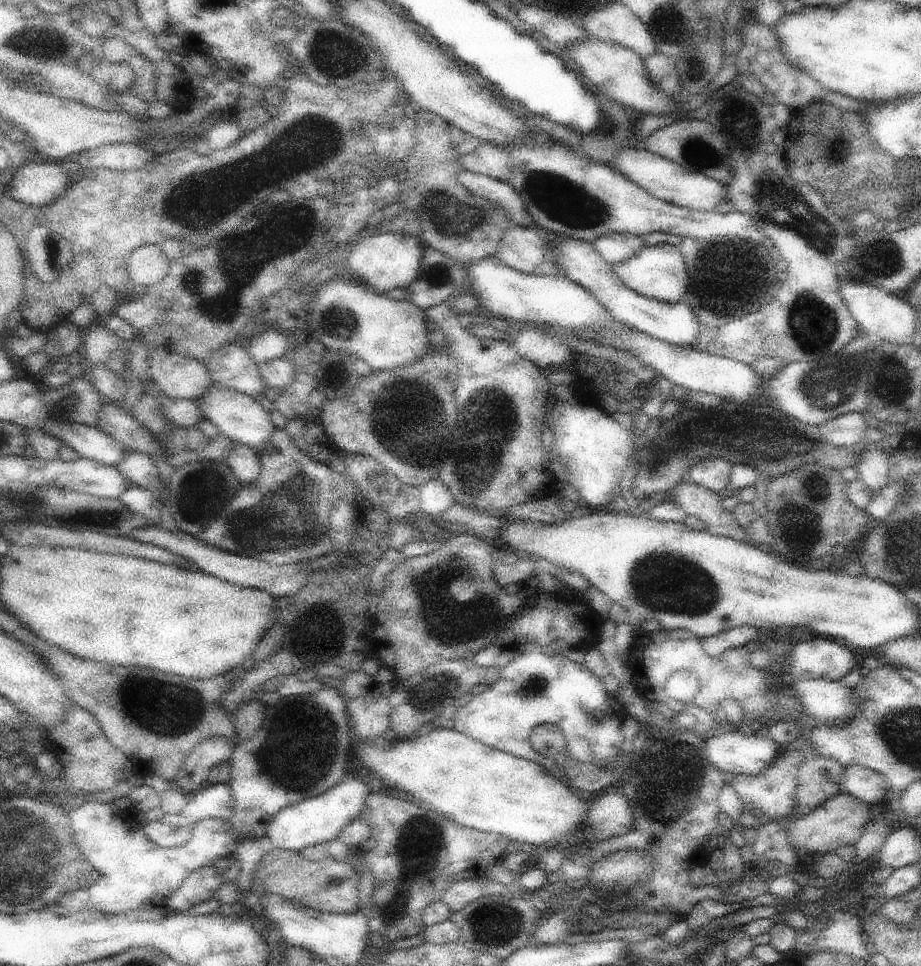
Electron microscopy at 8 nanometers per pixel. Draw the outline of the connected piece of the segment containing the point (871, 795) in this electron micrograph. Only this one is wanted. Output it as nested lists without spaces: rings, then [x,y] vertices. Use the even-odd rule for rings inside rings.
[[[850,765],[844,768],[848,793],[871,806],[886,801],[889,786],[883,774],[862,765]]]

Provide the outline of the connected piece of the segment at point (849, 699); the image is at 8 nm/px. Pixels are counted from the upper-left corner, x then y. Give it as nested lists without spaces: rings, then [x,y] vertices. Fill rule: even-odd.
[[[802,679],[792,686],[796,690],[800,702],[803,704],[807,715],[815,722],[841,723],[849,721],[857,713],[859,700],[853,693],[853,686],[846,687],[842,681],[830,679]]]

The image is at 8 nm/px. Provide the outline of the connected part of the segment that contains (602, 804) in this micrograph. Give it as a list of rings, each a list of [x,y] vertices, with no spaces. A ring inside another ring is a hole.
[[[608,792],[595,800],[586,813],[581,838],[586,841],[624,836],[632,830],[632,808],[620,792]]]

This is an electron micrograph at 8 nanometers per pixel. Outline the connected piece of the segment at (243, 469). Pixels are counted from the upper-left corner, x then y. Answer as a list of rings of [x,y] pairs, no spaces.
[[[239,440],[231,441],[226,462],[234,471],[241,486],[253,483],[261,473],[259,452]]]

